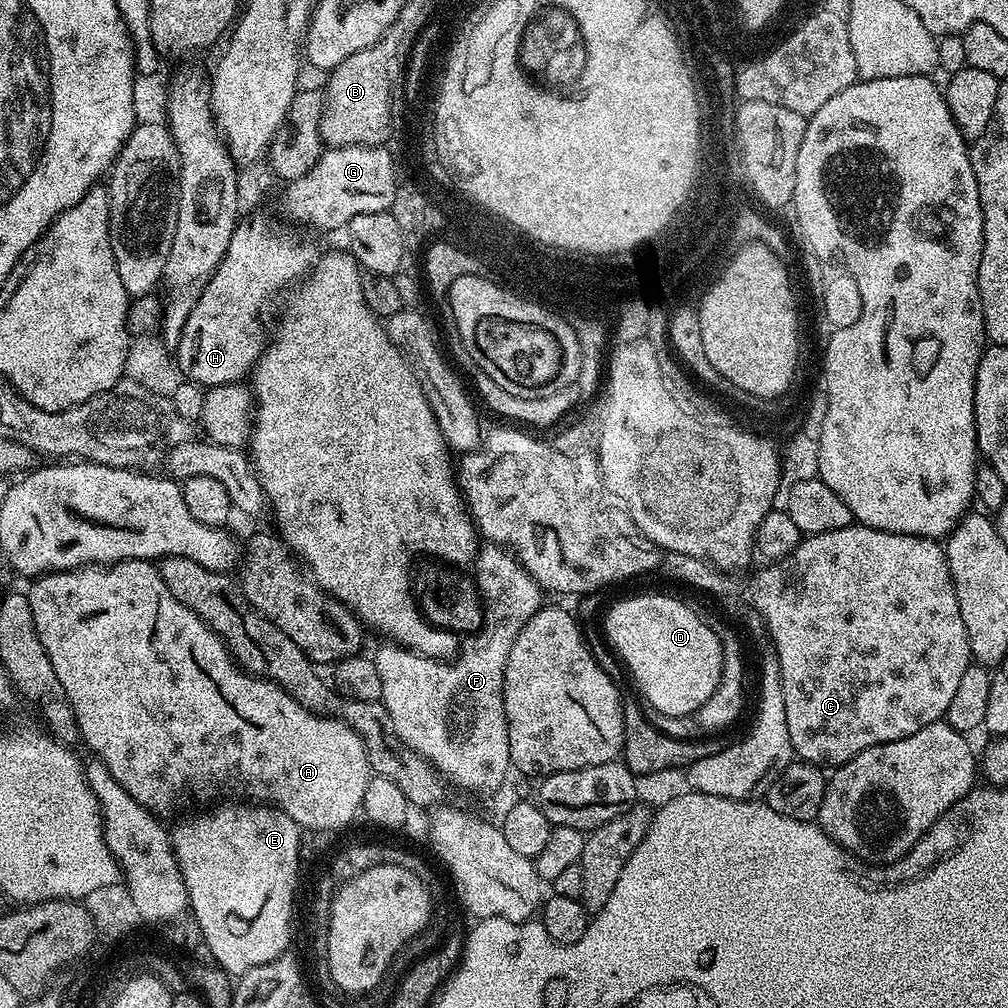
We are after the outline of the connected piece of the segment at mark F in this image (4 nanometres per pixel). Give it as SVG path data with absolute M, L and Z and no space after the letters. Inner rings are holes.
M491 542L479 549L474 561L481 571L478 576L480 589L490 598L488 611L488 629L474 643L468 643L461 657L451 663L440 665L438 662L425 662L414 658L414 654L399 651L391 642L381 643L381 648L374 653L374 661L382 682L381 701L388 711L388 723L391 731L408 748L428 759L437 772L447 776L464 790L492 794L504 781L509 779L510 742L508 741L508 723L504 713L504 671L510 646L522 630L522 626L545 603L545 593L528 571L520 565L519 559L509 549Z

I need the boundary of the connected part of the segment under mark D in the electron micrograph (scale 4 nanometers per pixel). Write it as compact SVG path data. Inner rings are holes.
M632 596L629 600L620 600L608 612L608 621L605 619L602 624L603 631L608 632L608 640L616 647L616 652L622 659L628 663L628 668L632 671L632 676L636 679L636 684L640 687L642 695L648 699L646 702L648 708L658 710L662 714L678 714L679 716L691 716L702 706L702 702L706 702L706 698L710 698L710 694L714 694L714 690L720 681L722 674L722 666L724 665L724 651L720 645L720 640L716 636L716 629L710 623L707 624L698 613L692 608L687 608L680 600L675 600L672 596Z

